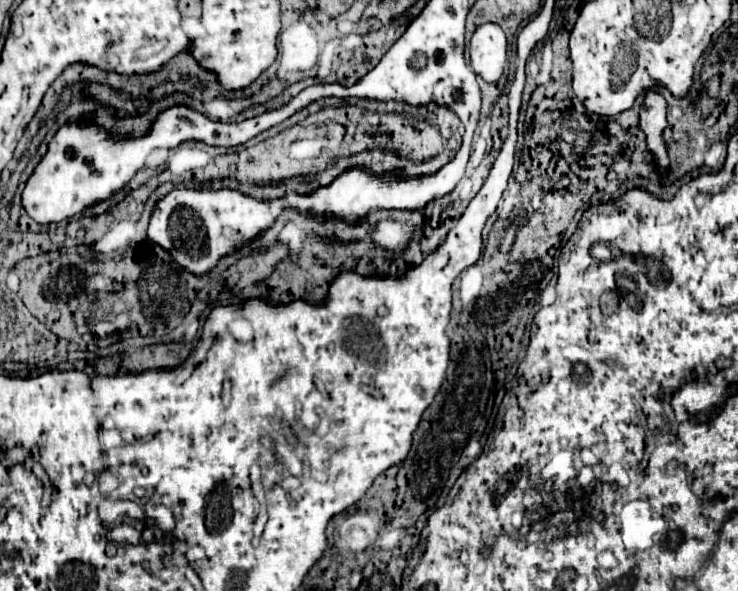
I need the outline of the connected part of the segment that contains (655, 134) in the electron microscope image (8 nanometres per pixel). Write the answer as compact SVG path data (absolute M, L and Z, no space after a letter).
M647 92L645 102L641 106L639 126L641 126L641 130L647 136L647 148L657 158L659 170L665 172L667 166L669 166L667 142L663 138L663 132L667 128L667 102L665 102L665 98L661 94Z

